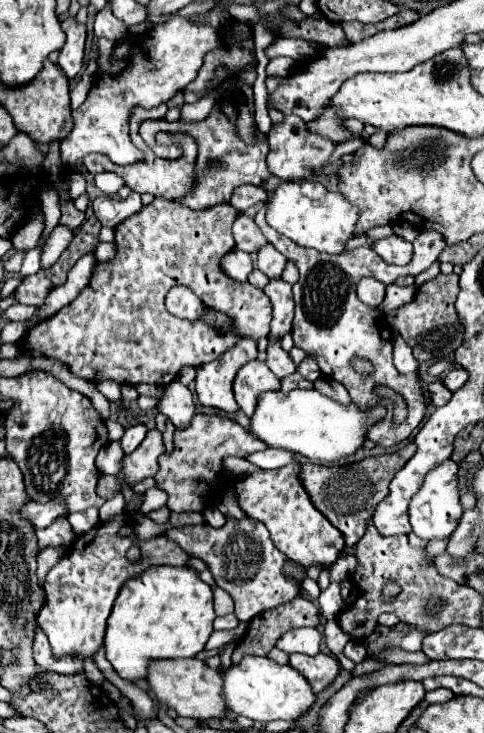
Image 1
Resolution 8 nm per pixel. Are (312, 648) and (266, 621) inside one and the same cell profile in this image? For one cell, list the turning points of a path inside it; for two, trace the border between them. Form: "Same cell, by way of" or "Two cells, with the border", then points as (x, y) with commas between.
Two cells, with the border (275, 647), (278, 637), (281, 637), (282, 633), (288, 632), (293, 628), (317, 627)

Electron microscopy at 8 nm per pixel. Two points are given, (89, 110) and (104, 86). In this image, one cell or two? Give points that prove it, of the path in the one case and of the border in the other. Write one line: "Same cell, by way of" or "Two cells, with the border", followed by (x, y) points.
Same cell, by way of (108, 109)

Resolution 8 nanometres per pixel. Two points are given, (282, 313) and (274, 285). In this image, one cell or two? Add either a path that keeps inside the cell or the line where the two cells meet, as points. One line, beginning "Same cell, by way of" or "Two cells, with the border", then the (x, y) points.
Same cell, by way of (283, 291)

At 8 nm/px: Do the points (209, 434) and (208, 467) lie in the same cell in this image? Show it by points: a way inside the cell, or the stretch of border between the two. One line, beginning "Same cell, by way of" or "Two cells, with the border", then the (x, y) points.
Same cell, by way of (210, 451)

